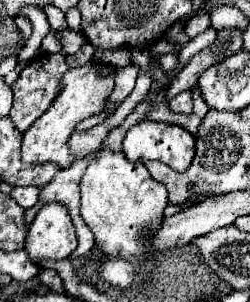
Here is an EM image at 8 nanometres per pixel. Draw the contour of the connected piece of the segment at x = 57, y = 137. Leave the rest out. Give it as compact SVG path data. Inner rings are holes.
M91 62L87 66L71 68L65 72L61 94L55 98L51 108L39 120L35 120L35 124L23 134L23 144L21 144L21 162L23 164L35 166L35 164L53 162L61 170L65 170L73 164L75 158L69 150L67 140L75 132L75 126L81 120L85 120L93 114L99 114L105 108L107 98L113 92L113 74L115 74L115 68L109 66L109 70L111 70L111 74L103 78L97 74L97 66L93 66L93 62Z

